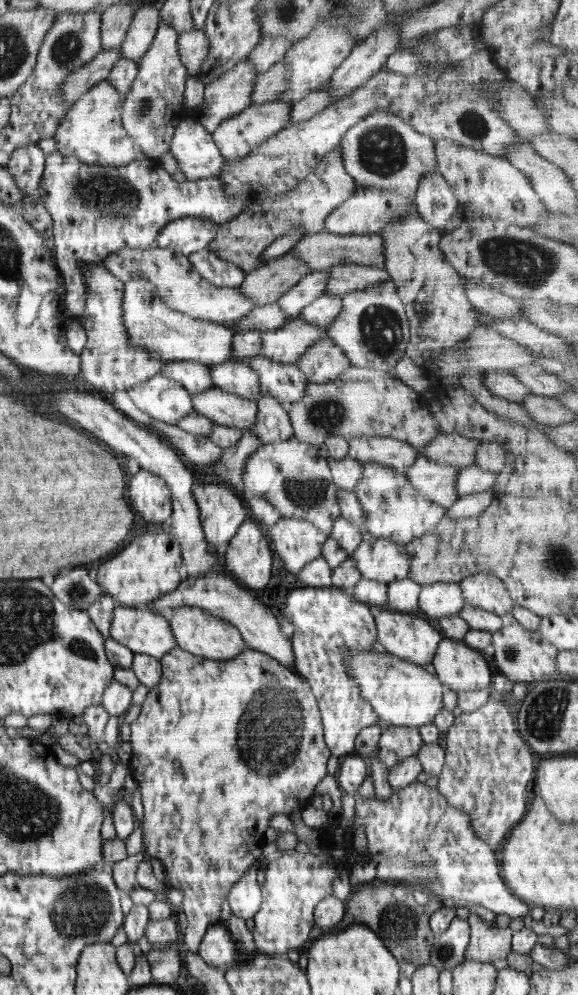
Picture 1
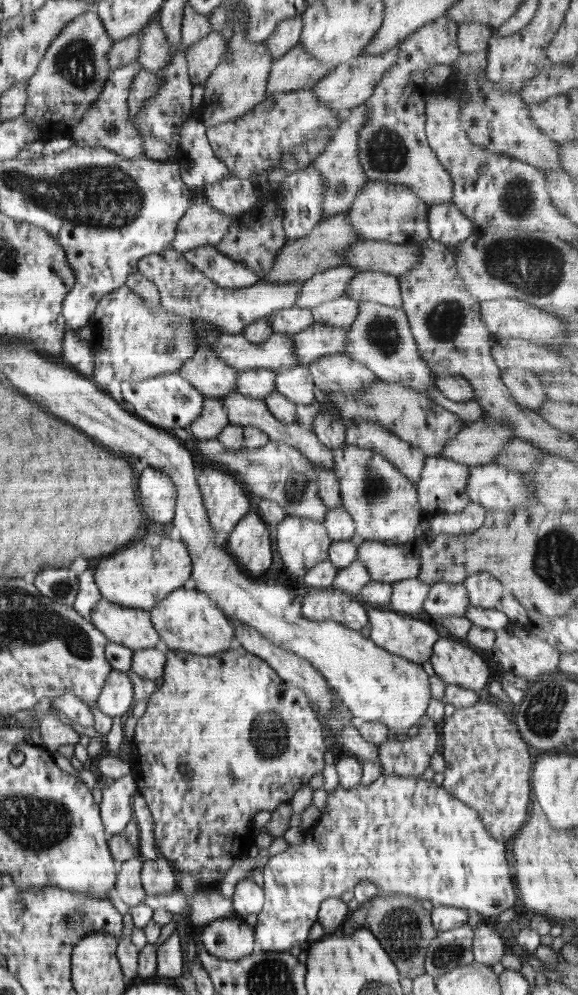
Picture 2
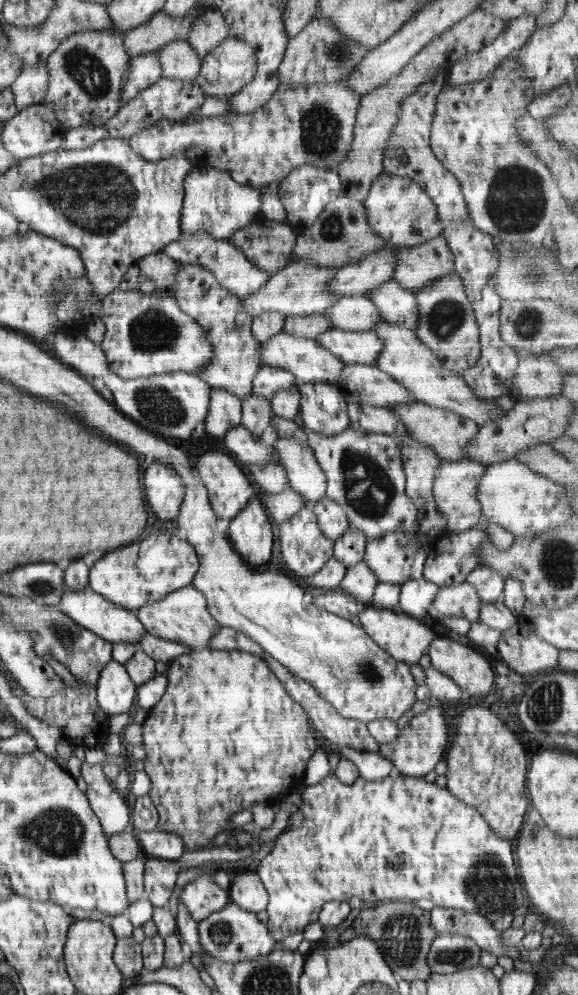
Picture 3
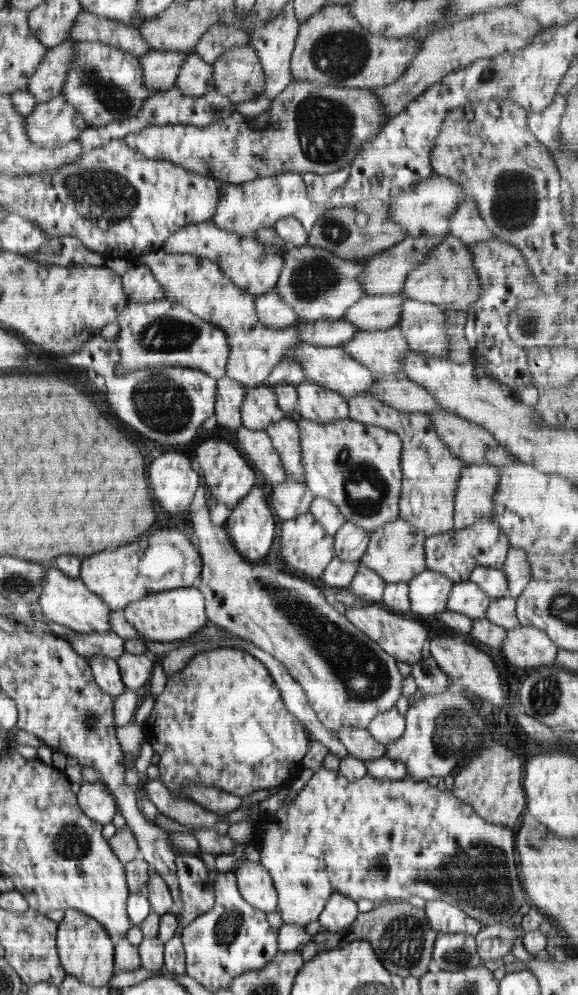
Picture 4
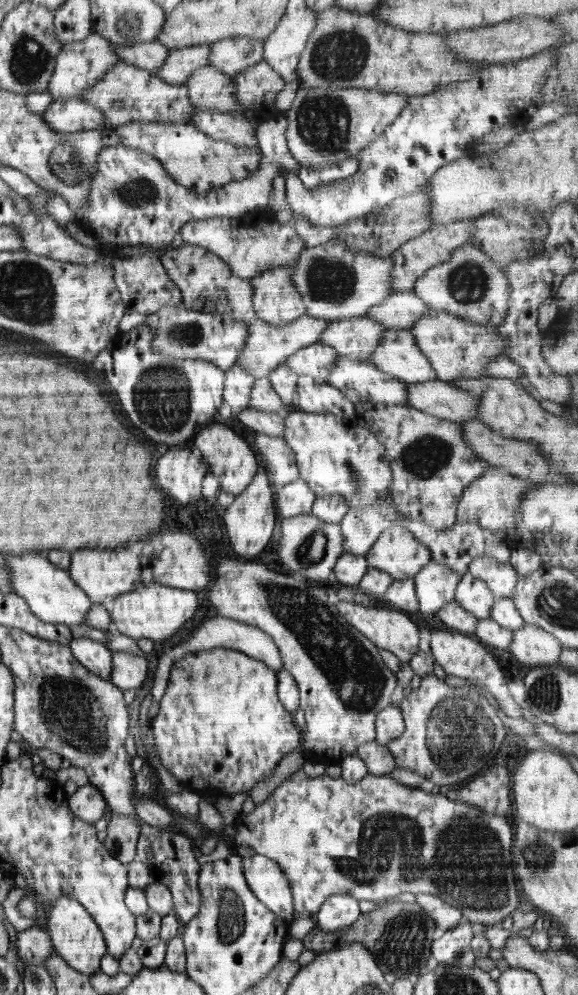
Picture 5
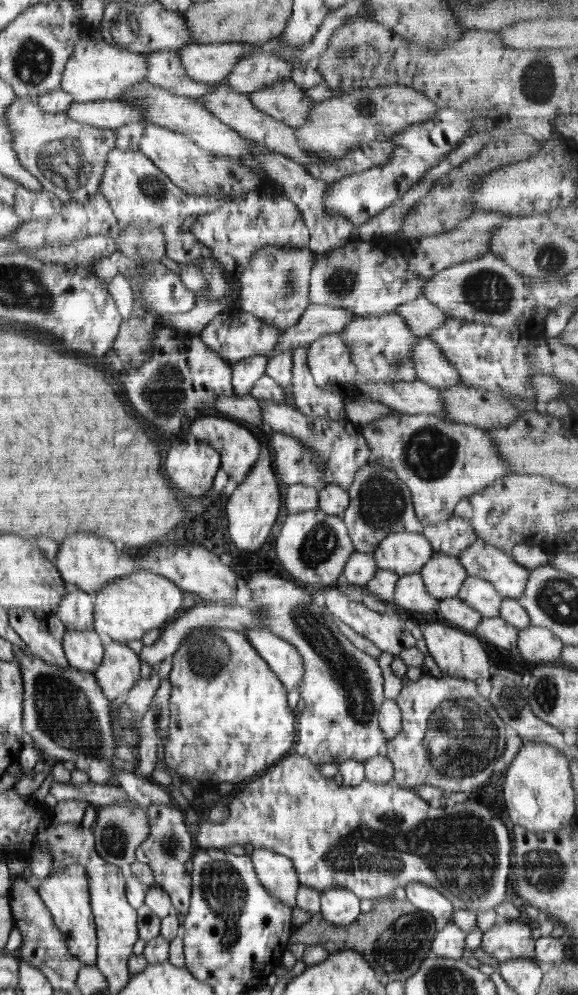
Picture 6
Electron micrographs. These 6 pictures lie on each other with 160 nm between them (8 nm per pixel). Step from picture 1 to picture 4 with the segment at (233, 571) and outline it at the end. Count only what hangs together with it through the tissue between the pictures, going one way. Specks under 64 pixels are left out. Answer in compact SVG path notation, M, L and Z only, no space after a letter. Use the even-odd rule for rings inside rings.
M260 486L252 487L234 506L226 526L234 549L242 557L254 562L268 554L276 536L276 520Z

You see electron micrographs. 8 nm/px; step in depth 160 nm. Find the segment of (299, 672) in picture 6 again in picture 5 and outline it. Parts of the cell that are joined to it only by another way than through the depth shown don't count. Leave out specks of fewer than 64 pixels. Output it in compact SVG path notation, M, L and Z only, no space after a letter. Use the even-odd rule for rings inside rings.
M212 617L207 619L198 628L194 630L187 640L178 645L171 652L171 658L174 662L179 661L192 654L192 652L200 652L206 650L212 650L212 648L229 648L236 651L241 651L248 657L260 660L265 663L271 670L275 672L280 671L283 668L282 658L280 652L278 652L278 646L275 645L274 639L266 634L263 630L256 628L254 625L249 625L231 618L226 617Z

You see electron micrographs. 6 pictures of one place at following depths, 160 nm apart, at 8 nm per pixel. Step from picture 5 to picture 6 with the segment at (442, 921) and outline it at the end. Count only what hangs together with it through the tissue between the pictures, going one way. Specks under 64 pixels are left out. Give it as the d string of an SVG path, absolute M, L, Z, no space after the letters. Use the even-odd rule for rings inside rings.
M411 882L405 886L405 892L406 898L418 910L430 913L435 919L440 916L452 918L453 904L434 887L421 882Z

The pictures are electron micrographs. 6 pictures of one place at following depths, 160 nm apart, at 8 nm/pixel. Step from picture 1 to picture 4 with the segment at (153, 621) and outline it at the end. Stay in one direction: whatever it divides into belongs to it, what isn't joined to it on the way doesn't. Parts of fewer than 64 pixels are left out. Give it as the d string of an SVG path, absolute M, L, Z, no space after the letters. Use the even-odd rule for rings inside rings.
M44 563L43 566L47 566L45 569L46 576L44 576L46 580L42 584L44 590L42 590L38 602L42 606L42 614L48 620L67 626L80 633L112 633L109 623L109 612L112 610L104 603L102 598L87 590L80 578L68 578L68 576L65 576L53 563Z

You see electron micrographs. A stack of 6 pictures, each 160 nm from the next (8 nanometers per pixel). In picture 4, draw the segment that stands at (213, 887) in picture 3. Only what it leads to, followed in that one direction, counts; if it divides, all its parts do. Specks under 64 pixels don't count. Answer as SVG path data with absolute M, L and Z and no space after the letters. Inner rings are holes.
M176 852L175 865L180 898L183 902L181 918L185 918L187 923L189 923L192 922L192 920L194 920L198 915L208 912L214 906L215 894L213 891L213 881L208 875L210 871L204 867L204 863L200 856Z

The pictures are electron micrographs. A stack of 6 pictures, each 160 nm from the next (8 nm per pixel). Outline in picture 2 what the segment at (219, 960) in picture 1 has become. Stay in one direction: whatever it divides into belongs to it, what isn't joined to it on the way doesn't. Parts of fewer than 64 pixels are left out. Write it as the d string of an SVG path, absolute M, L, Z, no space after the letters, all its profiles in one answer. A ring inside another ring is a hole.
M238 914L213 920L199 933L205 949L221 959L236 961L257 951L255 927Z

